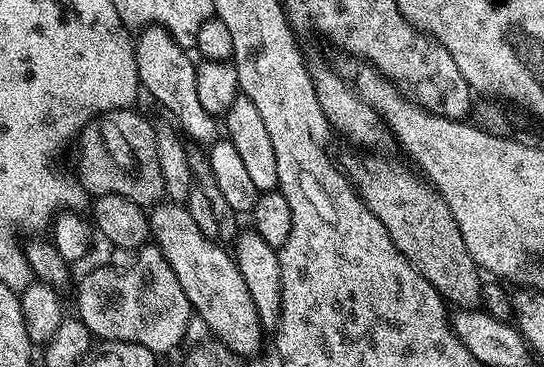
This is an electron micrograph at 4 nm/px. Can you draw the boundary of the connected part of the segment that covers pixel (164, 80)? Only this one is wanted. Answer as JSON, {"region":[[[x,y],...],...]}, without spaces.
{"region":[[[156,24],[142,29],[136,35],[135,53],[138,83],[143,87],[144,93],[146,90],[159,105],[166,106],[173,113],[172,121],[179,127],[180,133],[190,143],[193,141],[193,144],[212,144],[218,141],[218,119],[208,114],[199,100],[199,91],[195,88],[197,66],[188,58],[187,50],[172,38],[168,30]]]}

